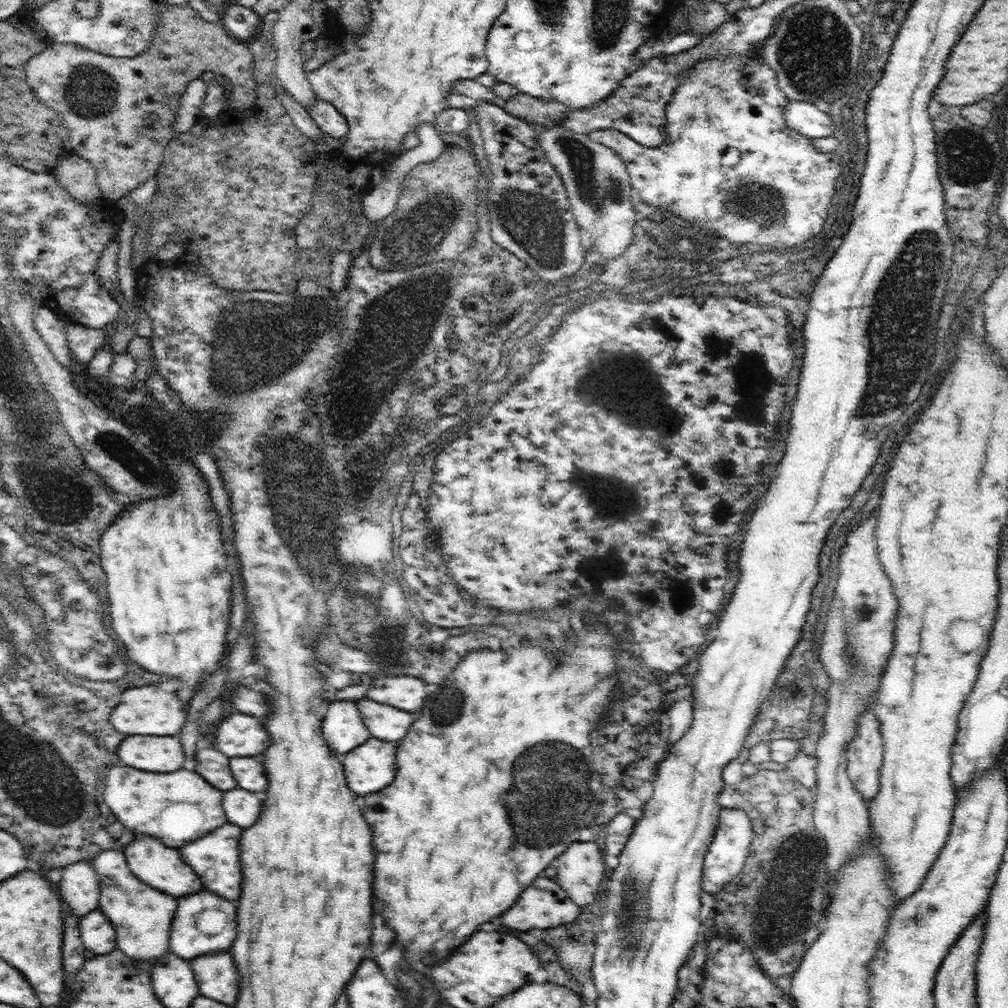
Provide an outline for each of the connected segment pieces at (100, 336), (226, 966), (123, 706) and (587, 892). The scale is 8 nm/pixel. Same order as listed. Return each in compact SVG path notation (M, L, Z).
M67 324L67 339L70 350L76 355L76 361L90 363L93 354L105 344L107 339L103 330L87 326Z
M230 951L202 954L190 964L202 996L234 1006L240 990L240 974L234 966Z
M144 686L132 688L122 694L120 704L114 708L110 722L122 734L160 734L174 736L186 722L186 706L174 692L164 692L160 686Z
M576 841L557 856L555 881L578 904L586 906L600 898L609 869L595 841Z

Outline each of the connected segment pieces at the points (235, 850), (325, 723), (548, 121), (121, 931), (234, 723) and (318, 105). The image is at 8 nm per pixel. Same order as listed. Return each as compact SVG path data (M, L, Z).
M226 823L220 826L218 830L212 830L210 834L206 834L204 838L190 842L186 846L180 848L182 858L194 868L194 872L200 876L202 884L216 892L218 896L226 898L226 900L238 900L240 898L240 884L242 884L242 872L240 872L240 837L242 836L243 828L232 823Z
M354 701L332 702L324 707L323 714L321 726L323 738L330 750L339 758L371 737Z
M523 92L502 102L502 106L516 118L544 126L560 125L567 112L572 109L557 100L544 100Z
M104 850L102 854L93 858L91 863L100 884L99 909L108 916L108 920L116 928L118 948L124 954L138 960L150 960L166 954L170 940L170 926L176 914L176 900L140 882L132 871L128 870L122 852Z
M234 712L222 719L216 728L218 750L232 757L254 757L270 746L270 736L265 726L255 717Z
M317 98L304 108L324 134L341 140L346 139L349 133L348 121L333 104Z

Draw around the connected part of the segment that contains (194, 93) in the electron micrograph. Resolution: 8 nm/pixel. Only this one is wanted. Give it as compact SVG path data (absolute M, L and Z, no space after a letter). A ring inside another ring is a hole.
M203 79L191 80L182 95L173 129L176 135L187 133L202 118L201 108L207 93Z

